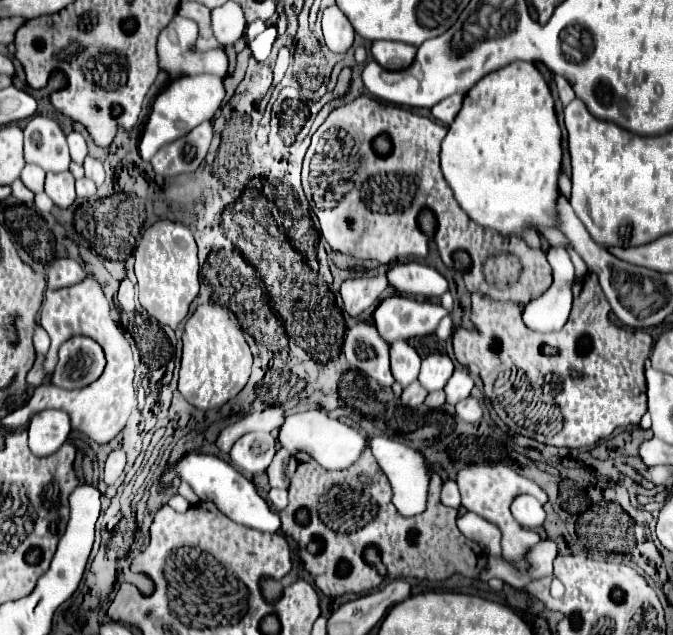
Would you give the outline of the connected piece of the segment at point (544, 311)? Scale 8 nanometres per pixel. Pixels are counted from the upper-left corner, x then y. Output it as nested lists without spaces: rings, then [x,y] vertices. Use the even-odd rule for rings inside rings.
[[[550,247],[546,253],[553,272],[553,283],[530,305],[524,307],[524,323],[540,333],[560,331],[572,309],[572,285],[576,279],[574,263],[562,247]]]

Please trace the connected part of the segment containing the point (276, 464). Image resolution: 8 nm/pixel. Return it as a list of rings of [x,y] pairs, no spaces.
[[[280,449],[276,455],[274,455],[274,461],[270,463],[268,467],[268,477],[270,477],[270,485],[272,487],[282,487],[282,489],[288,489],[288,479],[284,475],[284,467],[286,467],[286,461],[288,461],[290,453],[286,449]]]

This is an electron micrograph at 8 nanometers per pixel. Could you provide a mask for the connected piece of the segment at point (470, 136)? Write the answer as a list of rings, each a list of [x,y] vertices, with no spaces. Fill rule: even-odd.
[[[514,61],[496,73],[482,77],[482,81],[478,81],[478,85],[464,95],[462,109],[442,141],[440,165],[458,205],[476,225],[494,229],[502,237],[520,237],[526,227],[536,227],[536,231],[558,227],[556,203],[560,197],[560,141],[562,131],[556,119],[554,99],[544,77],[532,63]]]

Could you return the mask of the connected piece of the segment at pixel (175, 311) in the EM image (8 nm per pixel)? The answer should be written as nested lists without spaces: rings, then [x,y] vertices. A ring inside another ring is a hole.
[[[160,219],[158,223],[154,223],[144,231],[138,247],[134,249],[134,259],[136,259],[134,271],[138,277],[138,293],[142,307],[158,323],[176,329],[176,325],[188,315],[190,303],[198,295],[200,287],[198,281],[200,267],[192,231],[182,223]]]

